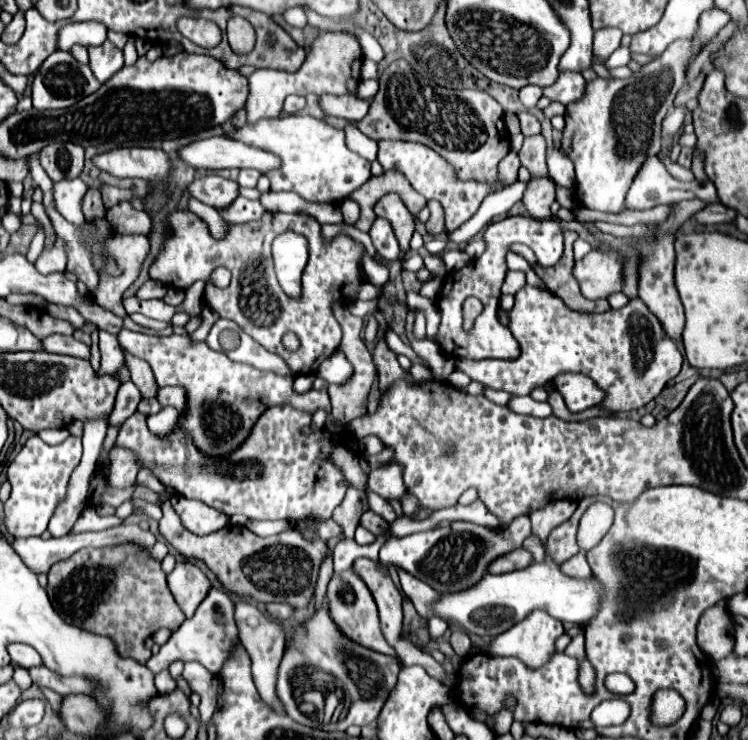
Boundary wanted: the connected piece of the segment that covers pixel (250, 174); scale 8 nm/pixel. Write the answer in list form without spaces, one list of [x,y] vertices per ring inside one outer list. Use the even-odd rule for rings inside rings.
[[[242,169],[242,171],[240,171],[240,175],[238,175],[238,185],[240,185],[240,187],[256,187],[258,177],[260,177],[260,173],[258,173],[258,171]]]

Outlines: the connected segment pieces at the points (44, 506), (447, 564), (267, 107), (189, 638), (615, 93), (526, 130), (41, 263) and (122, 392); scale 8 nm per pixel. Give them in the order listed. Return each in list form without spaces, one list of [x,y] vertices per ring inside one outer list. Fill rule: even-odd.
[[[32,435],[22,451],[8,465],[8,481],[12,485],[10,499],[4,503],[4,527],[12,537],[26,539],[46,531],[56,507],[66,499],[72,471],[82,457],[82,441],[68,437],[64,443],[46,445],[38,435]]]
[[[518,517],[508,527],[498,531],[480,527],[476,523],[454,521],[432,531],[412,533],[402,539],[390,537],[380,549],[380,561],[388,567],[398,567],[412,577],[424,581],[438,593],[456,593],[474,587],[486,573],[492,561],[522,547],[522,541],[530,535],[530,519]]]
[[[320,33],[314,41],[312,51],[308,53],[304,65],[296,73],[274,71],[274,69],[256,69],[250,81],[250,95],[246,101],[248,123],[256,123],[260,119],[280,117],[284,99],[288,95],[354,95],[360,83],[360,67],[362,67],[362,51],[358,41],[346,33]]]
[[[212,589],[206,599],[200,603],[196,615],[192,619],[186,619],[168,639],[166,645],[160,647],[160,651],[156,655],[152,655],[146,663],[146,667],[152,673],[160,673],[164,669],[168,669],[174,661],[196,661],[200,665],[204,665],[212,675],[218,675],[220,669],[224,667],[224,663],[234,655],[234,649],[240,645],[238,639],[238,627],[234,621],[234,601],[232,597],[222,589]]]
[[[712,9],[702,15],[700,19],[700,31],[694,41],[676,41],[668,47],[656,61],[644,65],[634,77],[630,79],[596,79],[590,81],[586,87],[586,95],[582,101],[572,103],[566,107],[566,127],[564,127],[564,139],[562,139],[562,151],[572,159],[576,174],[576,192],[586,209],[596,209],[604,213],[622,213],[626,211],[626,193],[632,181],[636,179],[636,171],[644,165],[644,159],[648,155],[658,155],[662,147],[662,121],[666,113],[670,111],[676,93],[686,83],[686,63],[700,51],[700,47],[712,39],[726,23],[731,20],[729,14],[721,9]]]
[[[520,113],[520,125],[522,125],[522,135],[536,135],[540,133],[540,121],[532,113]]]
[[[56,241],[56,245],[54,245],[52,251],[42,251],[42,255],[38,257],[38,261],[34,265],[36,265],[36,269],[42,275],[64,271],[64,267],[66,267],[66,253],[64,253],[62,243]]]
[[[132,381],[122,383],[122,387],[118,389],[116,405],[114,405],[114,411],[112,411],[112,417],[110,417],[110,425],[124,423],[130,415],[136,413],[136,407],[138,407],[140,401],[142,401],[142,395],[136,389],[136,385]]]

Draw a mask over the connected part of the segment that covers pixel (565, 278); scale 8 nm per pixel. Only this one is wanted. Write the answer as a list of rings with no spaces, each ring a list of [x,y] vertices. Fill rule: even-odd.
[[[566,231],[564,233],[564,255],[562,259],[554,265],[554,267],[540,267],[536,265],[534,271],[542,277],[542,281],[550,287],[550,291],[554,295],[558,295],[566,307],[580,311],[580,313],[604,313],[610,309],[610,305],[606,301],[590,301],[580,293],[580,287],[576,283],[576,277],[572,275],[572,267],[574,267],[573,244],[578,239],[578,233],[574,231]]]

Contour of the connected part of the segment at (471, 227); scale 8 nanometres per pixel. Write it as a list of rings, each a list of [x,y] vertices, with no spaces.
[[[516,181],[514,185],[502,189],[500,193],[488,195],[488,197],[482,201],[480,209],[476,211],[476,215],[474,215],[470,221],[466,221],[464,227],[460,227],[458,231],[454,231],[454,233],[448,235],[450,241],[454,241],[454,243],[468,243],[482,227],[486,227],[486,225],[488,225],[490,221],[494,221],[496,217],[508,213],[510,207],[522,199],[524,189],[526,189],[526,183]]]

